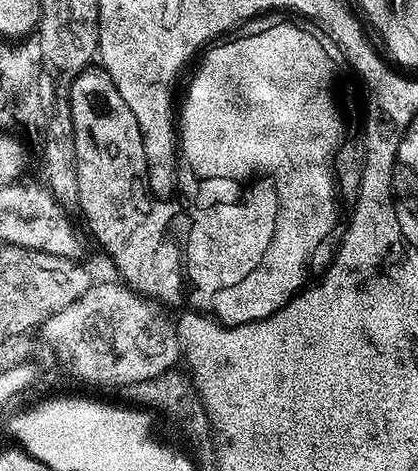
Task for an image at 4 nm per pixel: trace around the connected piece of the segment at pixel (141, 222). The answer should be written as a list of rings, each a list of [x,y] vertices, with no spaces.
[[[92,66],[86,72],[81,73],[76,78],[71,87],[71,109],[73,110],[73,130],[75,131],[75,141],[77,142],[77,190],[79,191],[79,207],[78,211],[83,212],[83,216],[87,219],[87,228],[91,231],[91,236],[111,255],[113,263],[119,267],[122,283],[128,288],[138,286],[141,280],[145,280],[145,276],[149,272],[157,274],[157,268],[165,264],[165,260],[176,260],[179,257],[180,247],[172,242],[169,246],[162,245],[162,235],[164,226],[173,223],[171,216],[171,208],[166,204],[166,199],[156,198],[147,181],[147,163],[145,162],[145,146],[141,138],[141,126],[137,126],[137,118],[133,118],[133,110],[129,110],[129,106],[125,106],[125,98],[121,98],[121,94],[117,94],[117,86],[113,86],[113,78],[109,78],[109,74],[104,72],[102,67]]]

